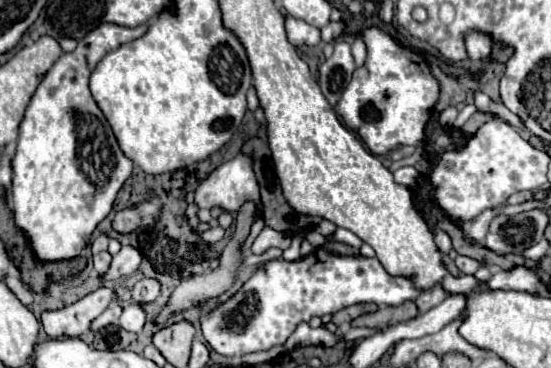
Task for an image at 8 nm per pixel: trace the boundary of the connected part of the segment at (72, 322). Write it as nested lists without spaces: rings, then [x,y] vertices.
[[[100,287],[98,291],[88,293],[80,301],[54,309],[54,311],[44,311],[40,315],[44,331],[50,339],[62,339],[62,337],[80,337],[82,333],[88,331],[90,321],[96,319],[108,303],[114,301],[114,293],[108,287]]]

